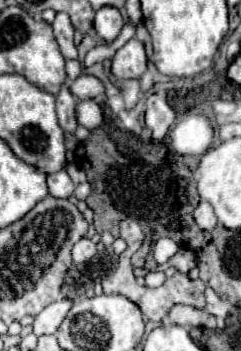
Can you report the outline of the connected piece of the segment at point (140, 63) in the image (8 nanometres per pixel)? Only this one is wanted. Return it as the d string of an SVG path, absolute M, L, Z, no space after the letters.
M130 39L112 57L112 75L116 79L140 79L146 71L146 51L138 39Z

